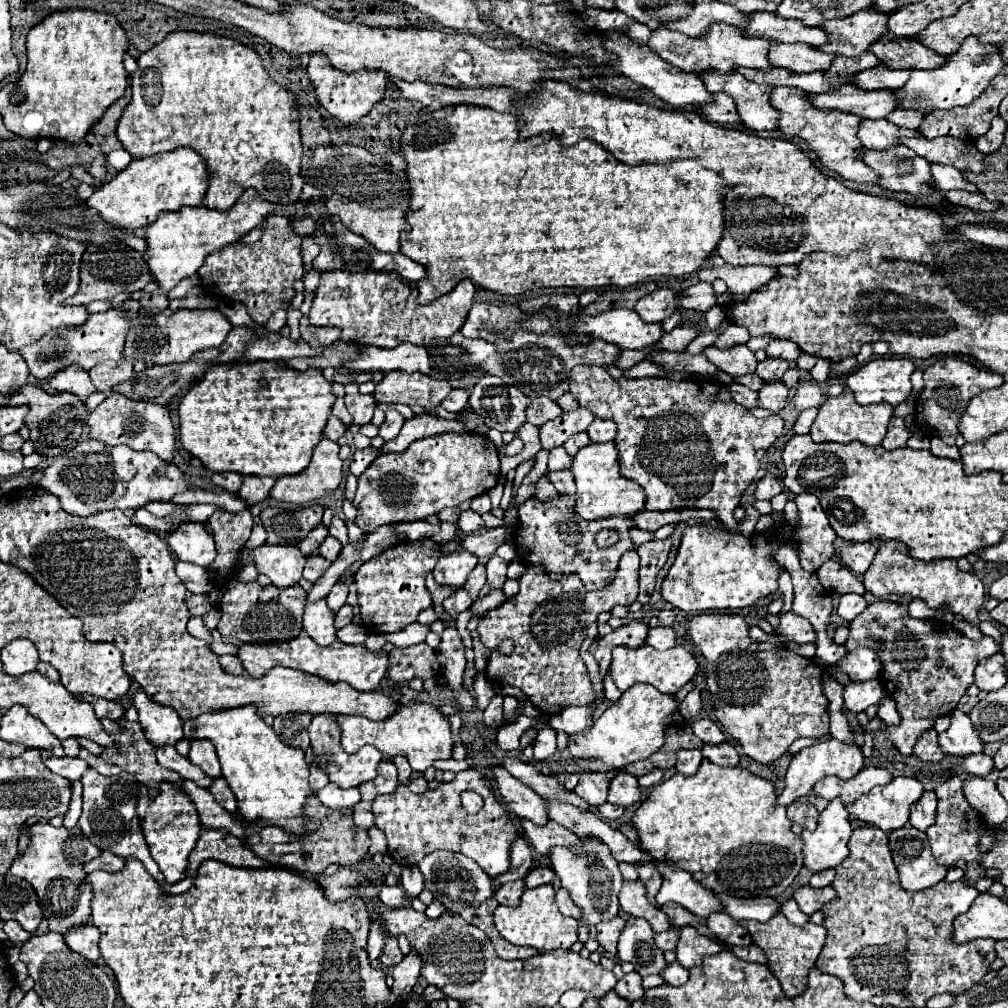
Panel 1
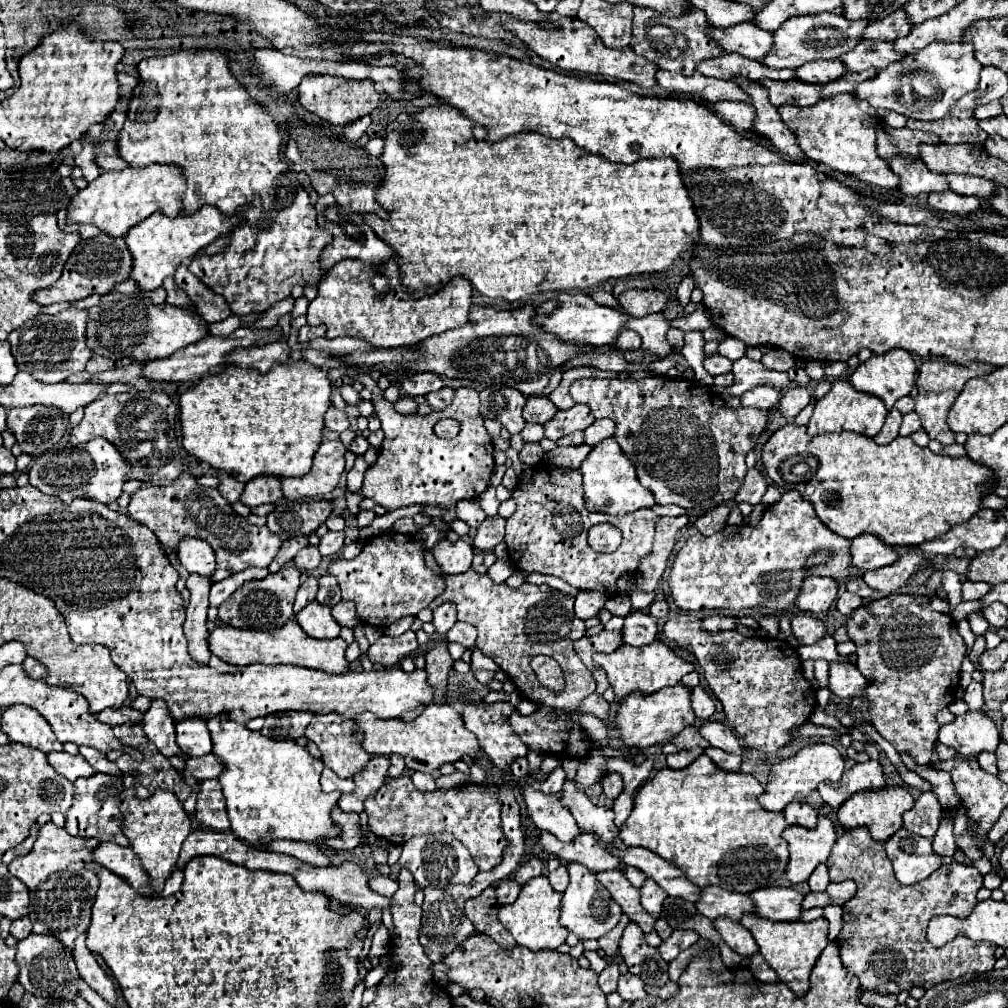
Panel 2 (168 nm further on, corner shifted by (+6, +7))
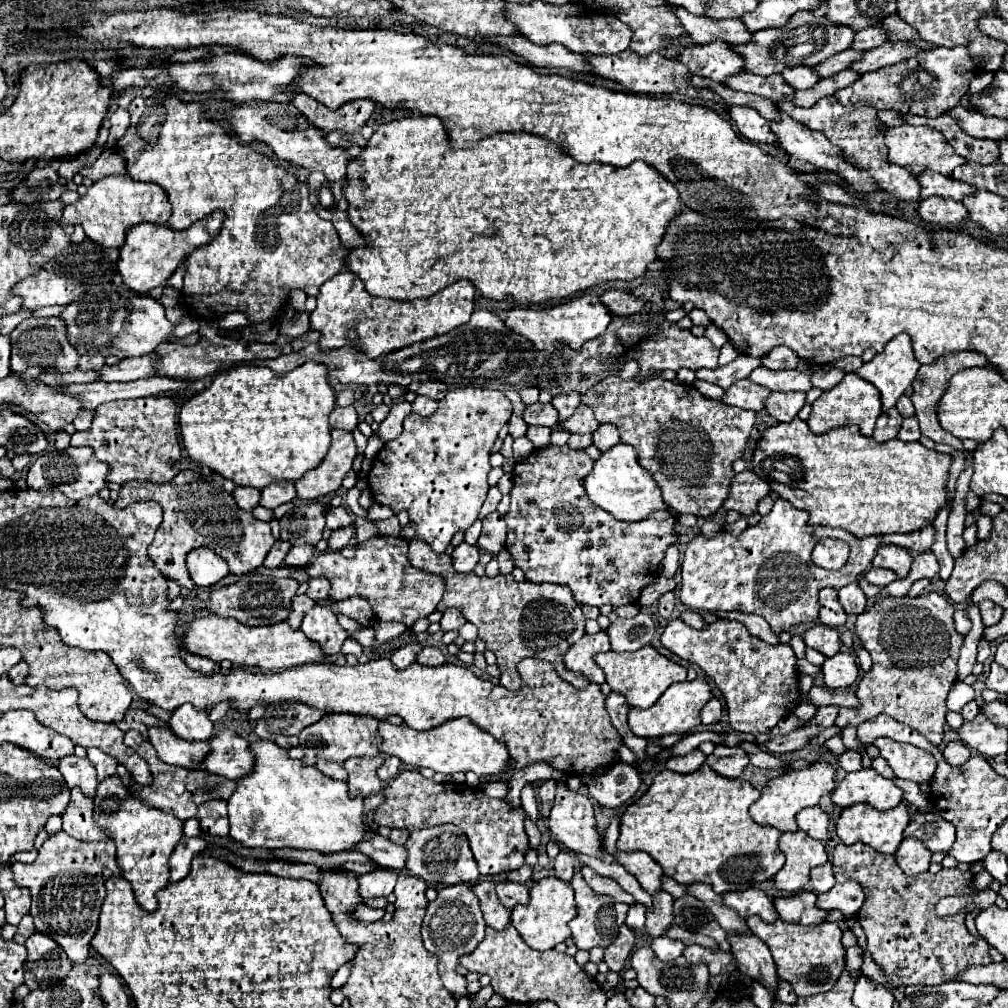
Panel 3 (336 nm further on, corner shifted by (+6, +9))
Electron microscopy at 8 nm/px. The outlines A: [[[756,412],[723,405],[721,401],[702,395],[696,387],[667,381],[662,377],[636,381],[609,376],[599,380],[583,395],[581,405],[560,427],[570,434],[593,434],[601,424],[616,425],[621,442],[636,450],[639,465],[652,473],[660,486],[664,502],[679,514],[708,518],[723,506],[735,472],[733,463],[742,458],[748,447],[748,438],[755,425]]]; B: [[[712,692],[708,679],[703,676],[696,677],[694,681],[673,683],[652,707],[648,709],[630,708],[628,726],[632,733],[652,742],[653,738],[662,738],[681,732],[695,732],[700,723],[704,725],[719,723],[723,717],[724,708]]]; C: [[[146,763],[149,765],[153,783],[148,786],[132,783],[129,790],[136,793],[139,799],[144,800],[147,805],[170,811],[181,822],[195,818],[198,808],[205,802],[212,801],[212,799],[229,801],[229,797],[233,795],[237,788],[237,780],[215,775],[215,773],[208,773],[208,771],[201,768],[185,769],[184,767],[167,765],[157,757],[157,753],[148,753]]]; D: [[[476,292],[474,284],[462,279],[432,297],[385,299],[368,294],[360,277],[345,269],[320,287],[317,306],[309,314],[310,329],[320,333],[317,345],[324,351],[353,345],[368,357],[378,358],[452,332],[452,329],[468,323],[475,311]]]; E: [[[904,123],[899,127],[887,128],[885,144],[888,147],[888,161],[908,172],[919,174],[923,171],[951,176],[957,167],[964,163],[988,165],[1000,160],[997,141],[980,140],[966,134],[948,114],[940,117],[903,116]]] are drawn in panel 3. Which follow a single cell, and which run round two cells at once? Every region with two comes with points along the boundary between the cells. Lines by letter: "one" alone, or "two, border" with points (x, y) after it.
A: two, border (581, 404), (587, 404), (591, 408), (595, 419), (600, 424)
B: two, border (714, 698), (700, 710), (702, 723)
C: one
D: one
E: two, border (904, 122), (912, 125), (926, 124), (932, 126), (944, 137), (953, 150), (967, 161)

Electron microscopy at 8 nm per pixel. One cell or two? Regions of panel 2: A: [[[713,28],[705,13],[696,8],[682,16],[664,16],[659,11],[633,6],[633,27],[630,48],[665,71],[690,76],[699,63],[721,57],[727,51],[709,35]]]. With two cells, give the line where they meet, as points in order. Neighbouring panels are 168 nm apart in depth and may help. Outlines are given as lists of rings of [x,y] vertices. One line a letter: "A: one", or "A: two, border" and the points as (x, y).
A: one

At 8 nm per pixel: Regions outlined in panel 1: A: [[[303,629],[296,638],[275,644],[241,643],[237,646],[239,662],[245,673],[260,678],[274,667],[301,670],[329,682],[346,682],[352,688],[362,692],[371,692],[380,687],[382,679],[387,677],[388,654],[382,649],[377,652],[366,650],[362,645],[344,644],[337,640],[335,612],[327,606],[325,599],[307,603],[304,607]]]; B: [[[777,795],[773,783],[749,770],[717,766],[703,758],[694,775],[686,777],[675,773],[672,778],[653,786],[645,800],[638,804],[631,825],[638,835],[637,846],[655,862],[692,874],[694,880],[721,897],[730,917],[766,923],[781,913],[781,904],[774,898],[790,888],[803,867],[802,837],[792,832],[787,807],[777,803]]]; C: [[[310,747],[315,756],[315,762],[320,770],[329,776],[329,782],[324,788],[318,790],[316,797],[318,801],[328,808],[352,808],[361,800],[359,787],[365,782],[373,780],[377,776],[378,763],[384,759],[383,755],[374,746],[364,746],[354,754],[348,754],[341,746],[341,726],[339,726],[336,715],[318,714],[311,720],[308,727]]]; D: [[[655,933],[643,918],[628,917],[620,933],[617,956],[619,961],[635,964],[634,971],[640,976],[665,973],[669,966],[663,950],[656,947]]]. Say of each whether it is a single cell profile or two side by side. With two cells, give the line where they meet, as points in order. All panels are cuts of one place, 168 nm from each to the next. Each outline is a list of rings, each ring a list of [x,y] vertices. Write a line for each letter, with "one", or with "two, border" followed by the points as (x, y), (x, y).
A: two, border (303, 628), (322, 646), (329, 645), (336, 639)
B: two, border (719, 895), (722, 893), (735, 894), (740, 897), (769, 895), (773, 898)
C: two, border (330, 781), (334, 781), (344, 788), (358, 787)
D: one

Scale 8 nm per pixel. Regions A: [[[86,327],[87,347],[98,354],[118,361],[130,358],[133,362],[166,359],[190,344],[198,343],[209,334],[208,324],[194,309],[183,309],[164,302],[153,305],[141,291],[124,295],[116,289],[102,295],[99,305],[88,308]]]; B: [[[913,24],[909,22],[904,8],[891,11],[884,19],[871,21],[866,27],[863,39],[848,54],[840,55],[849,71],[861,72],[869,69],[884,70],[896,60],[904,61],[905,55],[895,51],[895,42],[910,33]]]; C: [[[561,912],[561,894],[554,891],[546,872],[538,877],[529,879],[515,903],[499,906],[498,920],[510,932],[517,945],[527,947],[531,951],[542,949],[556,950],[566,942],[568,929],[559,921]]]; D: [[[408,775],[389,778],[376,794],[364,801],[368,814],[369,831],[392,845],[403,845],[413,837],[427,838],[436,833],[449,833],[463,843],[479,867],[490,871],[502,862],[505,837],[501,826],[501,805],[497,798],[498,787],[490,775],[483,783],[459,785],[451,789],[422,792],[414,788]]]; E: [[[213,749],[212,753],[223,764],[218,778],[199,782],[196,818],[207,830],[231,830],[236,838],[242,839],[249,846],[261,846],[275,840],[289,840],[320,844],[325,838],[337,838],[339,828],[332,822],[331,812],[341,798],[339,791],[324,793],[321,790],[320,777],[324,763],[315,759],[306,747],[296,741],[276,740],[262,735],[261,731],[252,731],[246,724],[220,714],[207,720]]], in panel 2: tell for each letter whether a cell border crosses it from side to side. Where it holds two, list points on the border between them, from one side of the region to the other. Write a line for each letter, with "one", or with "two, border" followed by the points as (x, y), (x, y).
A: one
B: two, border (863, 38), (892, 40), (894, 42)
C: one
D: one
E: two, border (217, 778), (220, 790), (223, 793), (229, 829)

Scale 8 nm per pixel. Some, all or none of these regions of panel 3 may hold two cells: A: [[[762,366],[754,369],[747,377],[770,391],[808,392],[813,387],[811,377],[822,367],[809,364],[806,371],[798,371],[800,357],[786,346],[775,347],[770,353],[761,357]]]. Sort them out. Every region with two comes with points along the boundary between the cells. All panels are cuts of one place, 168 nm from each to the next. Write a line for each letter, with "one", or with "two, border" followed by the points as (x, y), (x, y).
A: two, border (762, 366), (771, 369), (796, 369)

